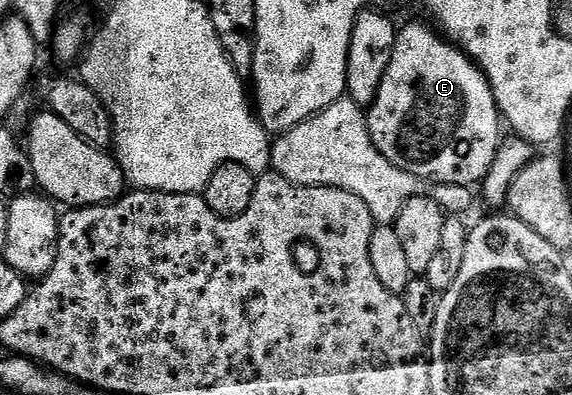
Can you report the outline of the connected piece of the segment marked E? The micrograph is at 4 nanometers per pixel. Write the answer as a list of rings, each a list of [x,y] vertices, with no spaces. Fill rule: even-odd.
[[[410,23],[398,31],[392,61],[384,73],[378,96],[366,111],[366,124],[376,149],[380,149],[392,165],[431,183],[448,183],[452,187],[478,185],[490,172],[504,123],[485,73],[461,49],[426,23]]]

